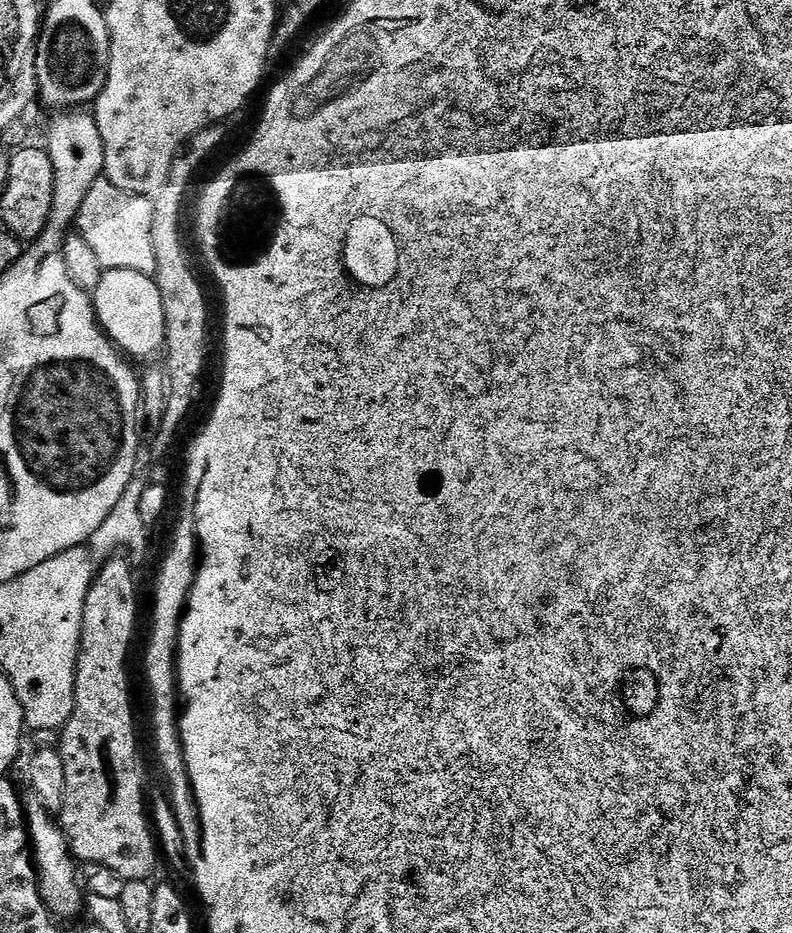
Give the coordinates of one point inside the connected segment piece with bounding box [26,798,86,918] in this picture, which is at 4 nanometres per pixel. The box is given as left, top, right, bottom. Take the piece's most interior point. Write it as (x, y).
(56, 867)

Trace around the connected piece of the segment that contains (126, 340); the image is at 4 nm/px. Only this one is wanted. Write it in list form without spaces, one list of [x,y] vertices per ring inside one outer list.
[[[110,268],[100,273],[100,281],[91,293],[92,309],[96,312],[96,321],[104,329],[108,339],[120,349],[125,357],[148,356],[155,357],[164,348],[164,307],[160,288],[155,279],[138,270],[122,270],[121,268]]]

